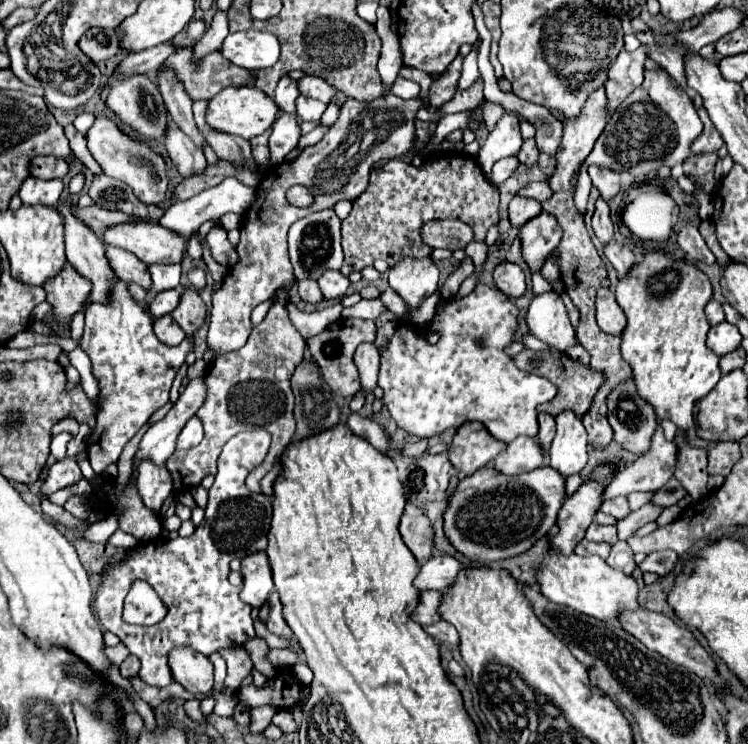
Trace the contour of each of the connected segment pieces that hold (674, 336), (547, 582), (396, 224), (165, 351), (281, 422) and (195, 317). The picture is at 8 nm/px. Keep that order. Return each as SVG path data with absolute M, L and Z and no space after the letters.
M647 252L645 260L635 266L625 280L619 280L615 296L627 316L627 326L621 334L621 356L633 368L639 396L653 406L659 420L671 420L679 430L695 432L697 426L693 418L693 406L699 398L707 396L721 378L717 366L719 356L705 344L709 322L703 314L703 306L711 300L709 278L687 262L675 262L663 252Z
M547 554L545 562L539 566L537 582L545 598L555 604L569 606L579 610L581 614L599 618L603 622L617 622L623 610L637 610L639 608L639 588L633 576L625 572L613 570L603 558L599 556L563 556L563 554Z
M463 150L453 154L429 154L423 166L413 166L401 160L385 162L371 170L369 188L353 202L351 214L343 220L343 252L345 262L341 274L361 272L383 258L389 266L395 266L401 258L425 258L431 248L421 242L419 228L423 222L437 218L461 220L473 230L473 240L483 242L487 230L499 222L499 192L485 178L479 162L467 156Z
M119 280L109 306L93 302L85 310L81 350L91 358L93 376L99 382L99 412L89 436L87 456L93 470L101 474L111 462L119 460L123 446L135 432L169 402L173 378L193 350L193 342L185 338L179 346L163 346L153 334L153 320L145 308L131 298L127 284Z
M283 288L275 290L273 304L263 318L263 322L251 330L251 336L243 348L235 354L239 358L231 358L231 354L223 354L209 366L205 374L207 398L203 406L197 410L197 418L205 428L205 438L195 450L177 450L167 460L167 470L173 478L173 490L185 490L197 486L205 474L215 474L217 458L223 446L239 432L265 428L271 434L271 452L267 452L265 460L259 468L251 470L247 476L247 488L251 492L261 492L261 480L271 470L273 460L283 454L287 444L291 442L291 434L295 432L293 420L293 394L289 388L289 380L297 364L303 360L305 342L301 334L289 320L287 314L289 296Z
M185 288L183 290L183 302L179 302L179 306L173 310L171 316L183 328L183 332L187 336L193 336L195 330L199 330L199 326L205 324L207 308L205 308L201 296L197 294L197 290Z

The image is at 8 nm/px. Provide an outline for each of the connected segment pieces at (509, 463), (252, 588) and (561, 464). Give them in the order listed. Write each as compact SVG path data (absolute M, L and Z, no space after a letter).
M519 436L513 442L509 442L499 456L495 456L493 468L501 474L521 474L539 468L543 460L545 456L539 450L535 438Z
M255 552L241 560L241 576L243 576L243 588L241 588L241 600L247 602L253 608L261 608L269 594L273 592L273 578L271 568L267 566L265 552Z
M563 412L555 420L557 420L557 434L551 442L549 466L555 468L563 478L581 474L589 458L587 432L583 430L581 420L571 412Z

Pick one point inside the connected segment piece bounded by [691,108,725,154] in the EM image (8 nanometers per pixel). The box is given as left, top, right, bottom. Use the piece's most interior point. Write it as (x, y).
(709, 141)

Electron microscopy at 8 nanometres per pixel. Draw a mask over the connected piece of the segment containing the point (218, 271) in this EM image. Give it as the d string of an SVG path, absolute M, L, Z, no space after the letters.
M203 240L203 260L207 262L207 268L209 268L211 276L213 276L213 282L215 282L215 284L219 284L219 282L223 280L223 276L225 276L225 272L227 272L227 270L225 270L221 264L217 264L213 258L211 258L211 254L209 254L209 248L207 248L205 240Z

